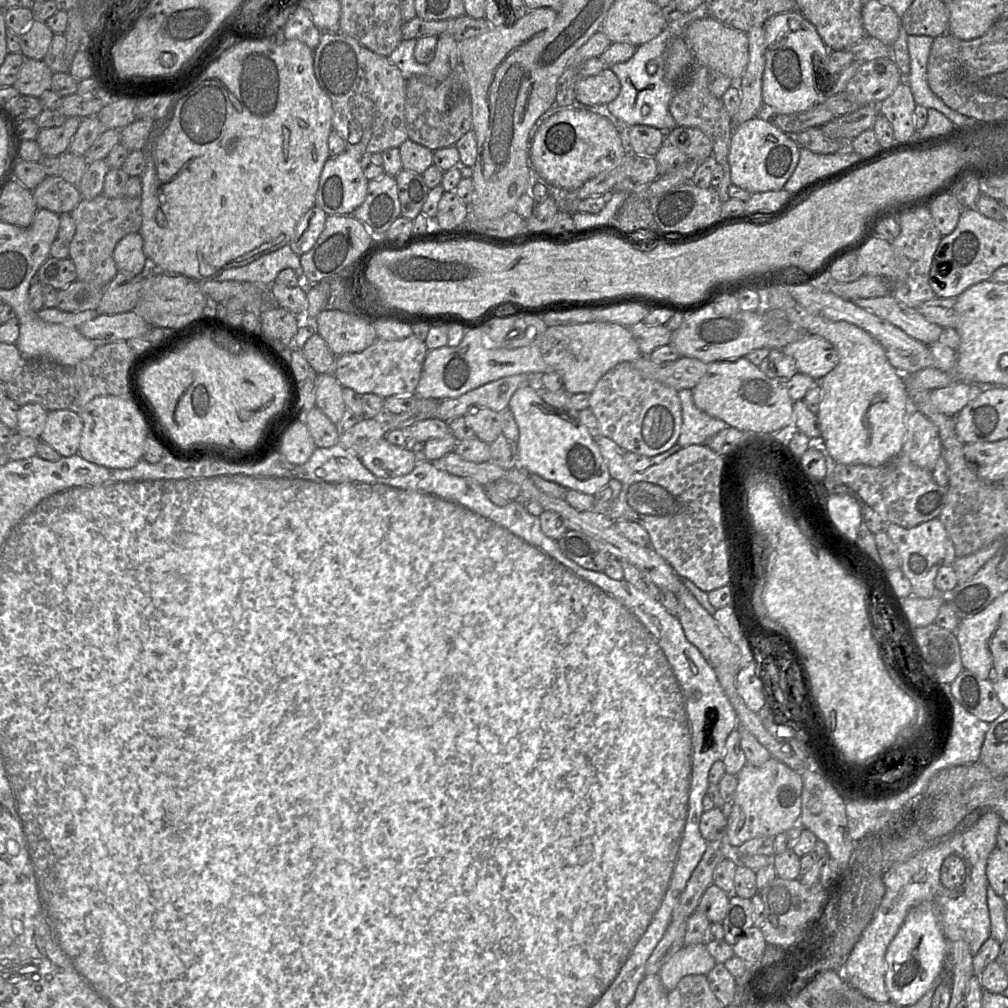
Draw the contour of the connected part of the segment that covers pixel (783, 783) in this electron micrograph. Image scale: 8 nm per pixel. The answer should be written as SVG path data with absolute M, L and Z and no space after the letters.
M771 757L760 766L746 764L737 776L734 799L726 810L727 824L720 840L722 844L739 847L759 836L776 836L799 823L803 779L800 772Z

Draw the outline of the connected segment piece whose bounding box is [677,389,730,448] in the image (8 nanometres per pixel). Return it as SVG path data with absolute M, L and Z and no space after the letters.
M692 389L678 391L682 410L682 427L677 443L680 447L689 445L706 445L706 441L730 427L722 420L711 417L696 407L693 402Z

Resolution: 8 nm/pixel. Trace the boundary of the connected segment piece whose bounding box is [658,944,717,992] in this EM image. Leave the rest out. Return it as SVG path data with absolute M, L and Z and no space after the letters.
M706 944L684 945L661 967L658 975L665 990L670 992L683 977L707 975L716 964Z

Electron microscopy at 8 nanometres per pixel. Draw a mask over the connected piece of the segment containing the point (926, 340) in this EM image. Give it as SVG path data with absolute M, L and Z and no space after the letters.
M892 295L860 298L854 300L854 303L900 328L907 335L925 345L936 342L943 331L939 325L929 322L916 309L899 302Z

